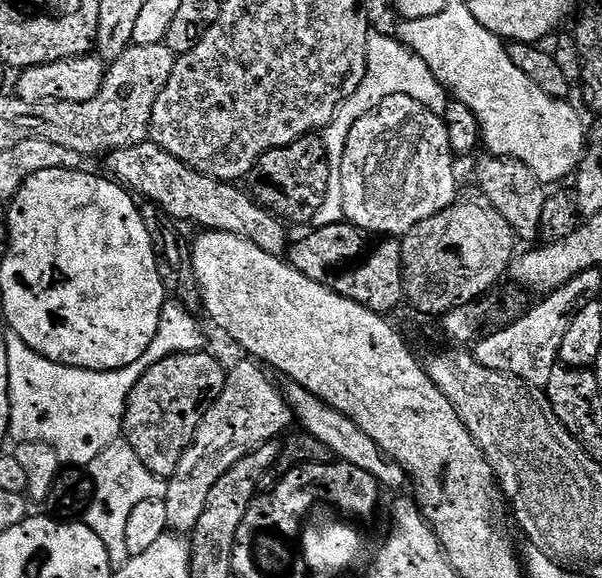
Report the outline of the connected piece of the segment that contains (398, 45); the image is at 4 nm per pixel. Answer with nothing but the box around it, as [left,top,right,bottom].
[322,33,450,185]

